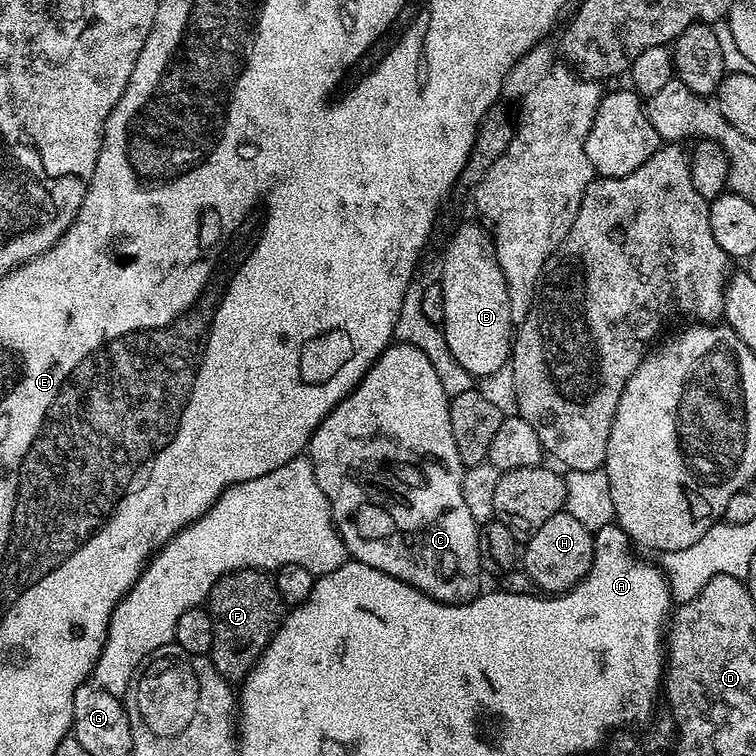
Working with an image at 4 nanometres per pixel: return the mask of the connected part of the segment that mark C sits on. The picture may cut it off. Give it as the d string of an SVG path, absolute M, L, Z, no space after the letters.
M393 342L388 349L370 366L370 370L358 382L358 386L314 430L312 440L308 443L306 455L312 462L314 478L318 478L318 486L322 486L322 494L330 502L332 520L336 524L336 531L339 532L342 542L348 548L349 557L359 560L366 566L374 566L402 582L412 584L422 594L426 594L432 600L437 600L443 604L469 604L481 595L479 554L479 534L480 528L470 518L470 509L466 507L466 502L462 498L462 478L464 477L464 463L460 461L458 446L454 446L454 434L450 430L450 406L448 405L449 394L442 388L438 373L431 365L430 359L422 350L416 349L410 344Z

